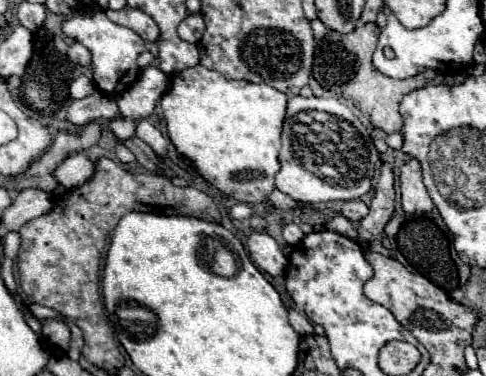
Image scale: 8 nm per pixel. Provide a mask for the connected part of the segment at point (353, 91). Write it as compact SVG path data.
M360 24L350 34L328 32L320 40L320 46L314 52L312 76L322 88L332 90L336 96L352 102L370 120L374 128L380 128L386 134L392 134L392 132L400 132L404 124L402 116L398 114L398 104L404 98L404 94L416 88L422 88L426 84L432 84L436 80L436 70L426 70L408 80L392 80L388 76L382 76L372 66L372 52L378 44L378 34L380 34L380 28L376 24Z

